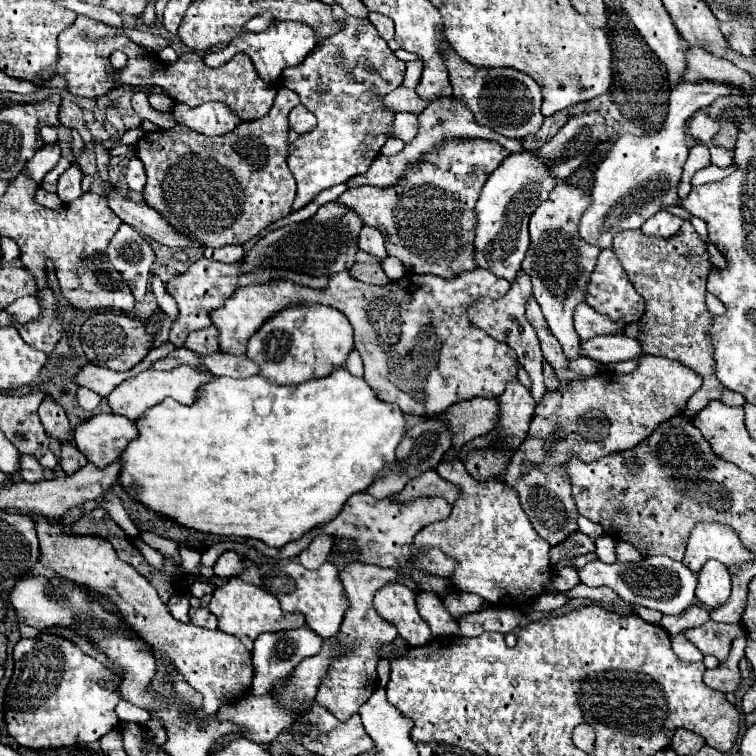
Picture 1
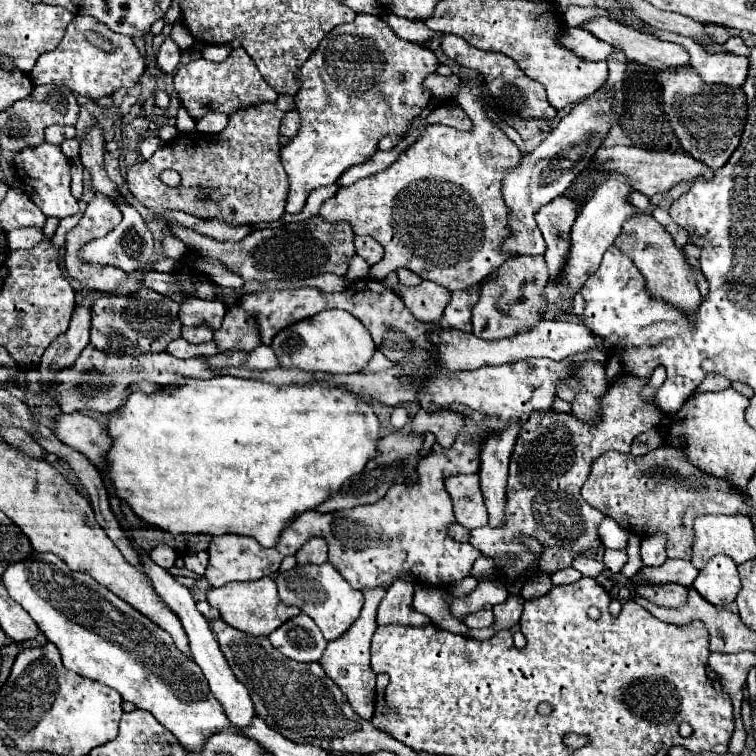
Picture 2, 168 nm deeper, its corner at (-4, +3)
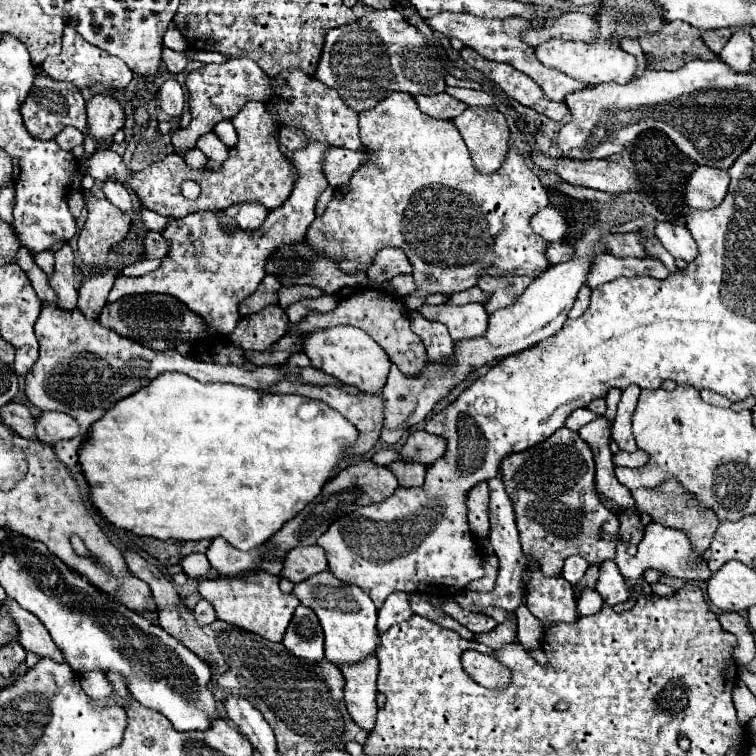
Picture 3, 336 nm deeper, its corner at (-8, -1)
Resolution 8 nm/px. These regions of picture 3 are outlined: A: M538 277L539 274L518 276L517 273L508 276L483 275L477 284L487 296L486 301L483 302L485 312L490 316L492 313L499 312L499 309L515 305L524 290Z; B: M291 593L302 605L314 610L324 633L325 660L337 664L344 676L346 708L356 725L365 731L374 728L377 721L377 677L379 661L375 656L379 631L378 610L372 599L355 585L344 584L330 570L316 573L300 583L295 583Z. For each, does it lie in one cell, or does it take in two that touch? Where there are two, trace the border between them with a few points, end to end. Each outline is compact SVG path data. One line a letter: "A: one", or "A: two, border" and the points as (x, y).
A: one
B: two, border (374, 654), (371, 653), (353, 663), (342, 662), (337, 664)

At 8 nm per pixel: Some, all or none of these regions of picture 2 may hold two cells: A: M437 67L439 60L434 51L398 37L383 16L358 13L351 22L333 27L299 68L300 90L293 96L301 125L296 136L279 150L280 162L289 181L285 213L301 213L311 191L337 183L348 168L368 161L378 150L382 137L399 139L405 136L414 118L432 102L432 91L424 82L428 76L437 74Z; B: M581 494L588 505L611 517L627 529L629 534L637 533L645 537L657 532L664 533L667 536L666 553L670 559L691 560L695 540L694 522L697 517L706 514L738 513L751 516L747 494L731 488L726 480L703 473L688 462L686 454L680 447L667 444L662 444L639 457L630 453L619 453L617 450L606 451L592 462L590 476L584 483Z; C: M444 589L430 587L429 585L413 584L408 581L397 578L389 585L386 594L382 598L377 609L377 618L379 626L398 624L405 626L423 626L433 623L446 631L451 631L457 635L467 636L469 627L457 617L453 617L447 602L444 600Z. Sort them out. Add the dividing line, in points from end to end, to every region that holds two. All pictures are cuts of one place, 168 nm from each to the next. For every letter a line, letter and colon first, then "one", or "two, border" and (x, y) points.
A: one
B: one
C: two, border (416, 584), (412, 596), (413, 608), (431, 621)

